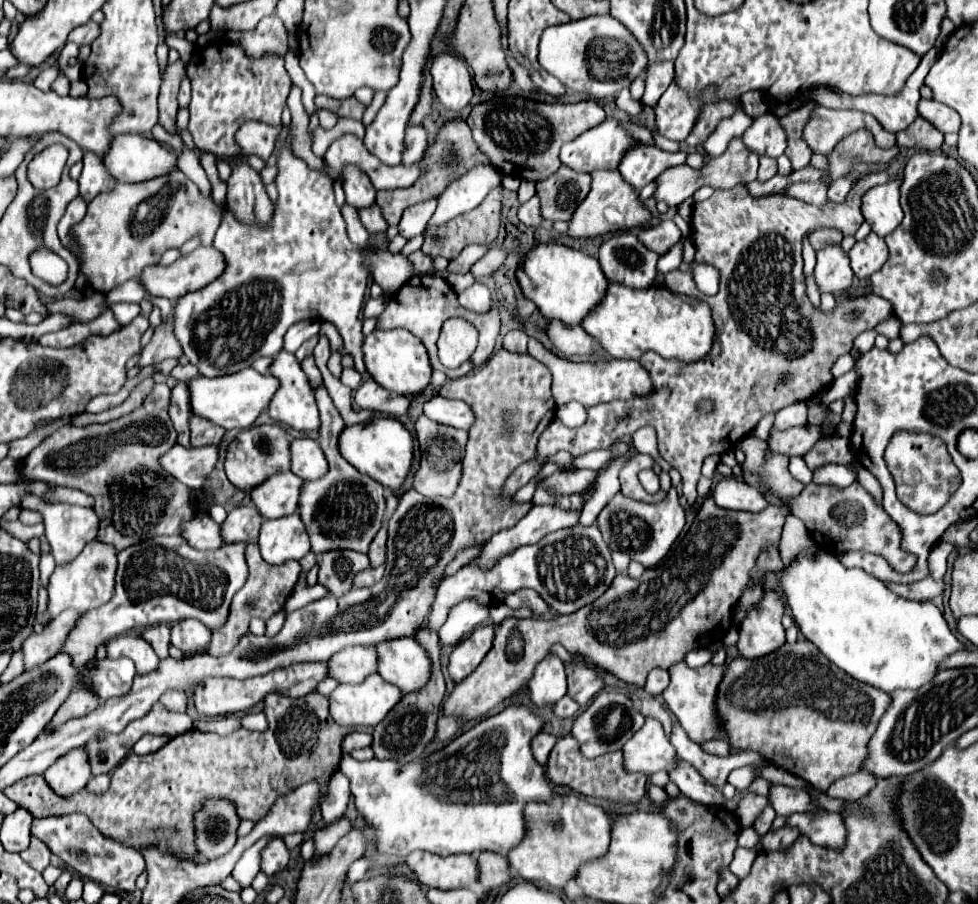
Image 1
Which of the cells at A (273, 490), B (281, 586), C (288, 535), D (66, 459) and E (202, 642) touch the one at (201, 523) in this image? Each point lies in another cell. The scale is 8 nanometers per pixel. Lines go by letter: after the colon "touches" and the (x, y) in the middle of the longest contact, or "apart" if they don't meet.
A: apart
B: apart
C: apart
D: touches (186, 522)
E: apart

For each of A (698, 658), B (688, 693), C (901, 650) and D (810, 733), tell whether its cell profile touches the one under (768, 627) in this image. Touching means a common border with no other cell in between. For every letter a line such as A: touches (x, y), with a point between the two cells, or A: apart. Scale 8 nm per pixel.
A: apart
B: apart
C: touches (783, 597)
D: touches (764, 654)

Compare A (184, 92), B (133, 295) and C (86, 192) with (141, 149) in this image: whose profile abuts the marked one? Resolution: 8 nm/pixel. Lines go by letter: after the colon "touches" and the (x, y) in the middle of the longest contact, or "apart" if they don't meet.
A: apart
B: apart
C: touches (108, 171)

